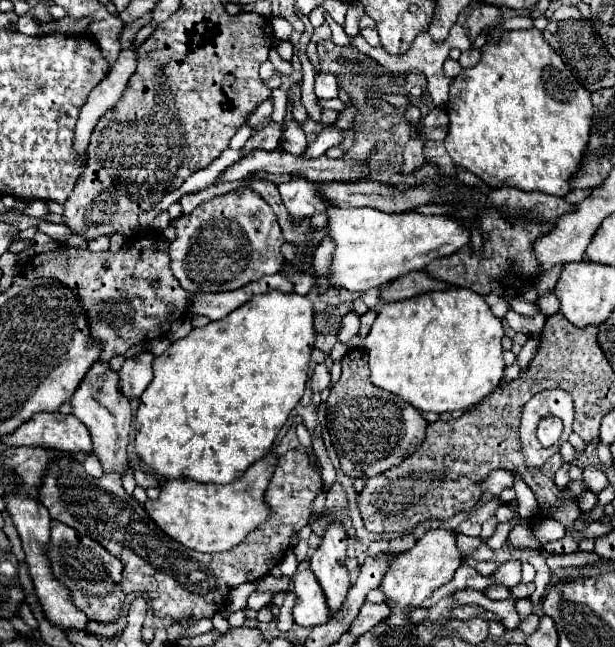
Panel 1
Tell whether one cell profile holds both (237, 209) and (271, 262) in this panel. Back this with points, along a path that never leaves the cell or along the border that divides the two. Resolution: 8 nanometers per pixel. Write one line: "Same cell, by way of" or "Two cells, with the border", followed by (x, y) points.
Same cell, by way of (267, 254)

